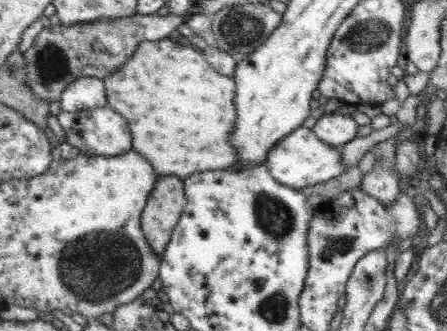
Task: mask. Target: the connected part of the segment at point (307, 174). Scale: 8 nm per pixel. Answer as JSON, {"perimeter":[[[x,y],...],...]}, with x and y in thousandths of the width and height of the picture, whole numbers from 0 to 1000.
{"perimeter":[[[678,381],[660,387],[651,405],[631,417],[600,459],[593,495],[620,550],[664,574],[685,562],[723,556],[776,517],[776,508],[763,495],[758,447],[736,441],[729,429],[714,423],[694,387]]]}

